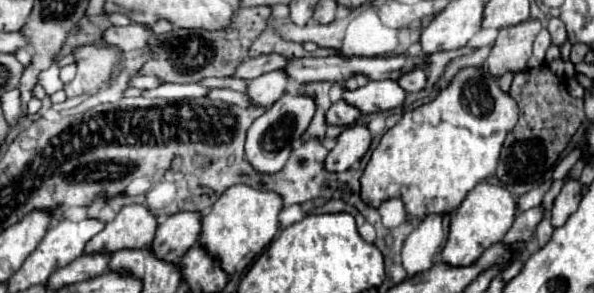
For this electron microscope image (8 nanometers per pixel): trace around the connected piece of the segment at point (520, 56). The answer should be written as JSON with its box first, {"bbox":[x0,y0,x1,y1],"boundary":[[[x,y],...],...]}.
{"bbox":[487,20,541,78],"boundary":[[[525,20],[511,28],[501,28],[495,46],[487,58],[487,70],[499,78],[505,72],[525,72],[531,58],[531,46],[541,32],[539,20]]]}

